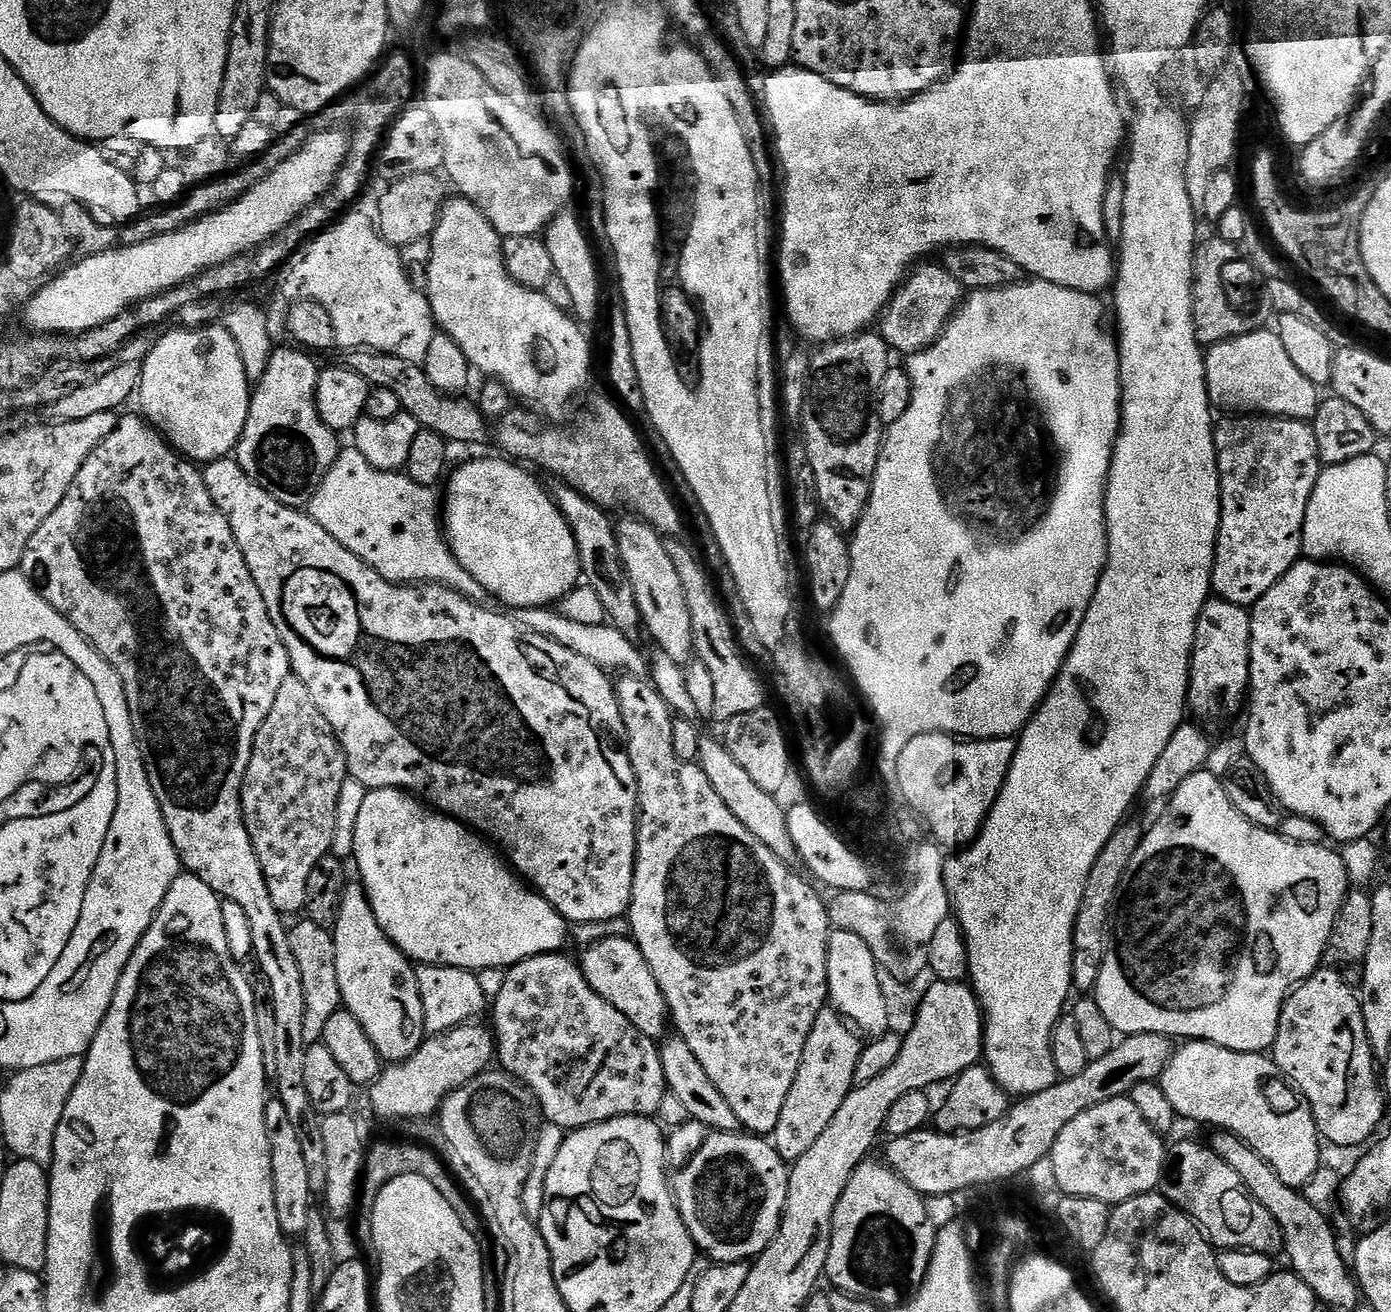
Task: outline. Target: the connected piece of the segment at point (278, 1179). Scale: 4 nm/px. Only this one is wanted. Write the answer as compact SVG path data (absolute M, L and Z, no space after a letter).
M278 1098L269 1099L264 1108L266 1114L266 1138L270 1138L270 1166L272 1167L272 1177L274 1178L274 1207L278 1213L278 1226L289 1238L300 1238L306 1230L306 1224L310 1217L310 1212L314 1208L314 1193L310 1186L310 1170L306 1167L306 1157L302 1154L302 1145L298 1143L298 1138L294 1131L294 1126L290 1118L286 1115L286 1106Z

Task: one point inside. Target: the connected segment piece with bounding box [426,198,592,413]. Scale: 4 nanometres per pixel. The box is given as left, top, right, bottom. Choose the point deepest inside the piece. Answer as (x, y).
(515, 335)

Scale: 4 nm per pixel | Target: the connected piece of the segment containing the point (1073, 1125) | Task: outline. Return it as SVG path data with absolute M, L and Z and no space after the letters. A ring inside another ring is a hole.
M1119 1096L1078 1114L1074 1122L1066 1122L1062 1134L1058 1134L1058 1142L1054 1142L1050 1159L1054 1162L1056 1187L1063 1195L1090 1197L1115 1206L1159 1189L1165 1151L1165 1137L1156 1132L1150 1122L1146 1122L1146 1118L1142 1118L1138 1106L1134 1106L1131 1098Z

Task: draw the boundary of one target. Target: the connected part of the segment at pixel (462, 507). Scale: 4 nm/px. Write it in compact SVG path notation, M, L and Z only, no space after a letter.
M488 456L485 460L468 460L447 477L448 493L445 491L442 496L442 524L448 545L466 574L470 574L489 597L492 595L509 604L513 610L555 605L571 588L577 587L581 579L574 534L549 489L544 489L529 469L511 459L499 459Z

